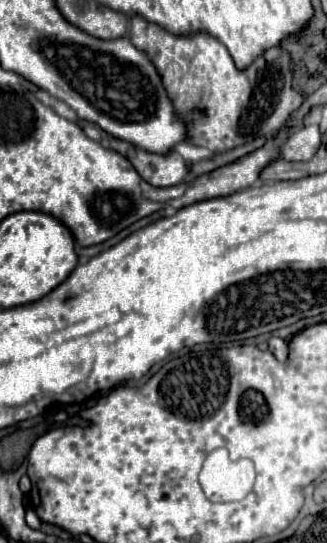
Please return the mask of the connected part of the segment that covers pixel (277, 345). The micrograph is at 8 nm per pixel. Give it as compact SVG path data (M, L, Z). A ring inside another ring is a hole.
M271 337L271 339L269 339L269 351L271 351L281 363L285 363L285 361L289 359L289 345L287 345L287 341L283 341L283 339L279 339L279 337Z

